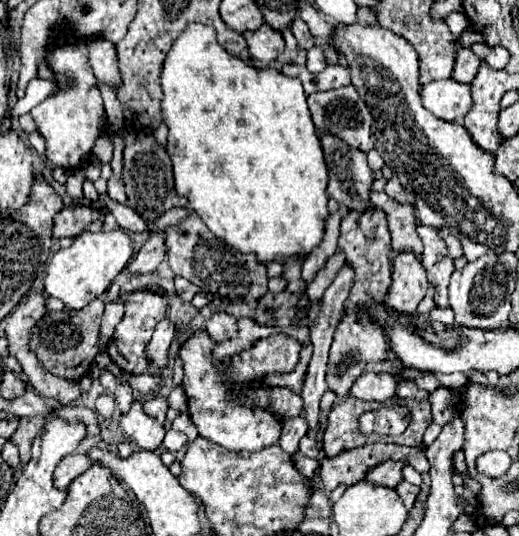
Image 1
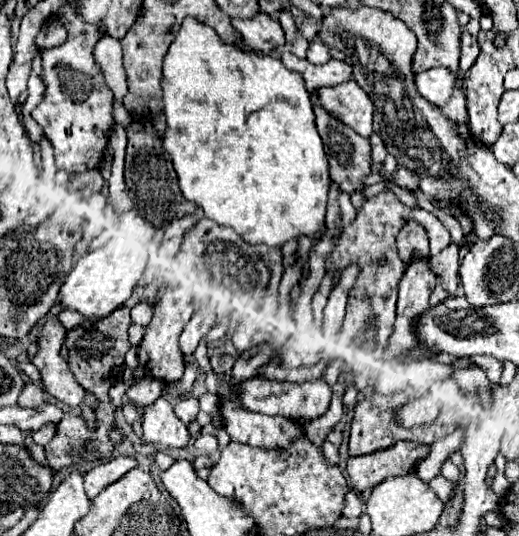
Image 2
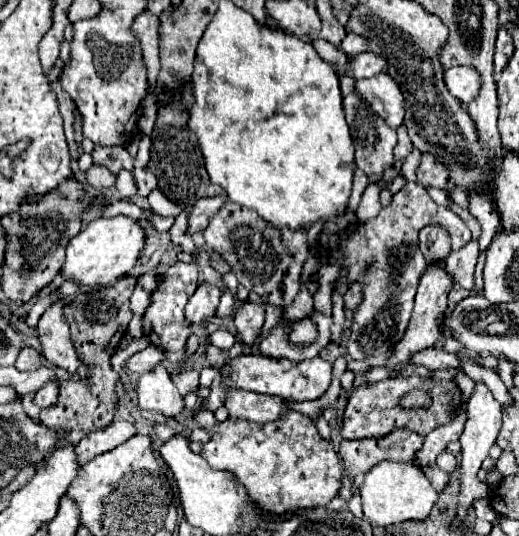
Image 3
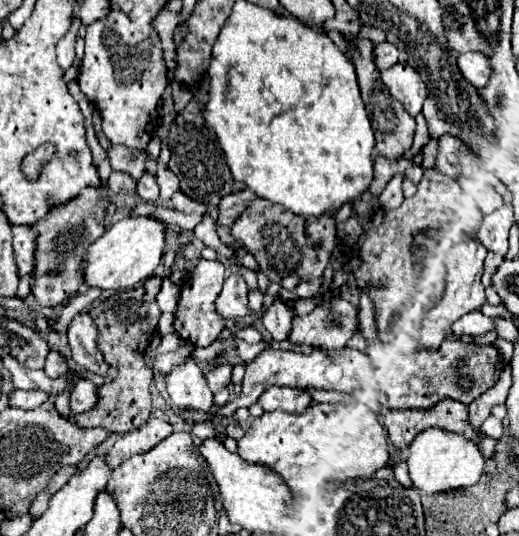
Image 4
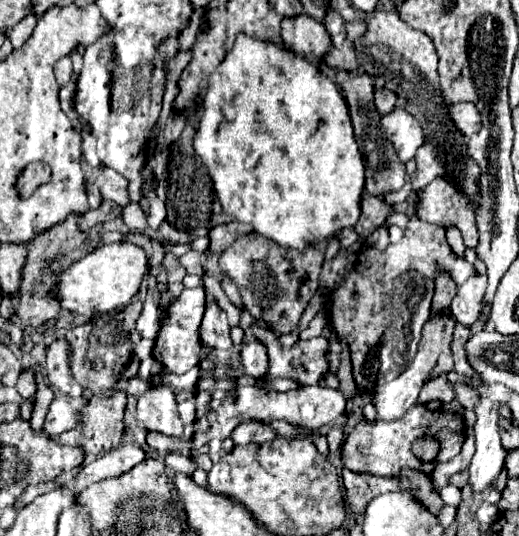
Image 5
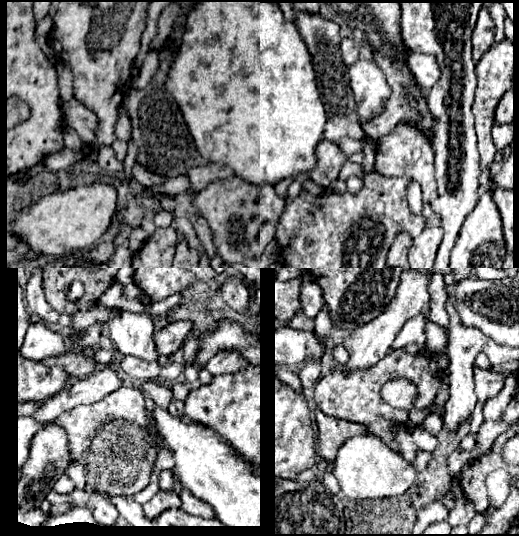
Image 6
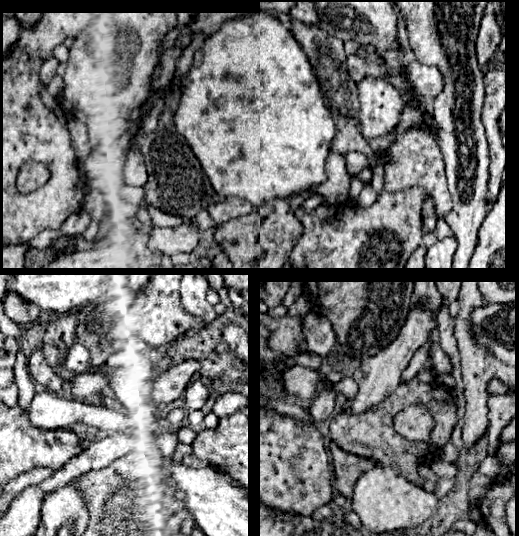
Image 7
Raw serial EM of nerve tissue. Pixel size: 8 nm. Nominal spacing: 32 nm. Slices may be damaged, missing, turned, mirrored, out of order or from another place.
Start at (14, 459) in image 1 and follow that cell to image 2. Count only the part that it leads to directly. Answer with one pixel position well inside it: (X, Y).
(37, 451)

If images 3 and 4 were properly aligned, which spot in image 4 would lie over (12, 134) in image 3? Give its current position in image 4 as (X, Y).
(33, 139)

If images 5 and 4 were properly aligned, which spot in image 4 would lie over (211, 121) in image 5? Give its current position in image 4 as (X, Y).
(216, 91)

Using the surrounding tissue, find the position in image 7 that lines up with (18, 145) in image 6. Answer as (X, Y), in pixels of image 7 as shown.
(36, 208)

